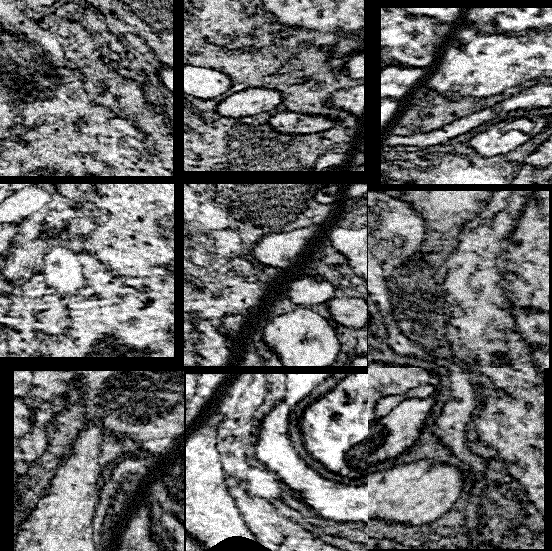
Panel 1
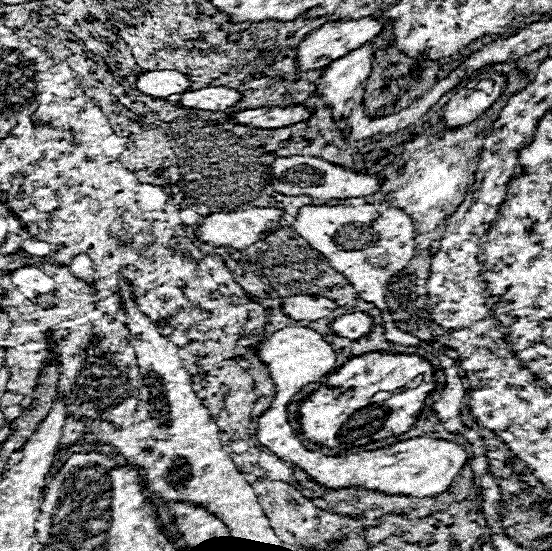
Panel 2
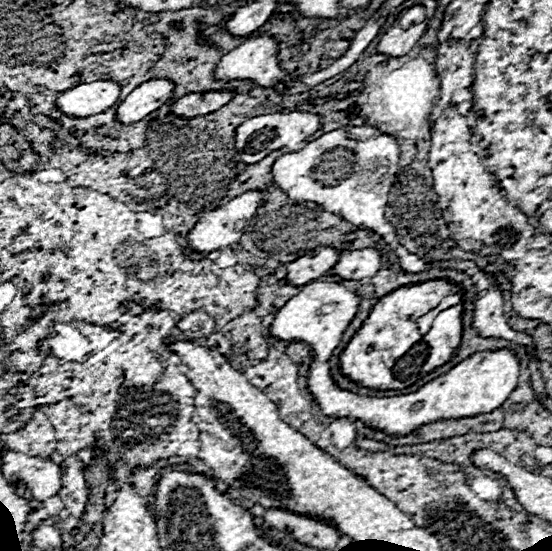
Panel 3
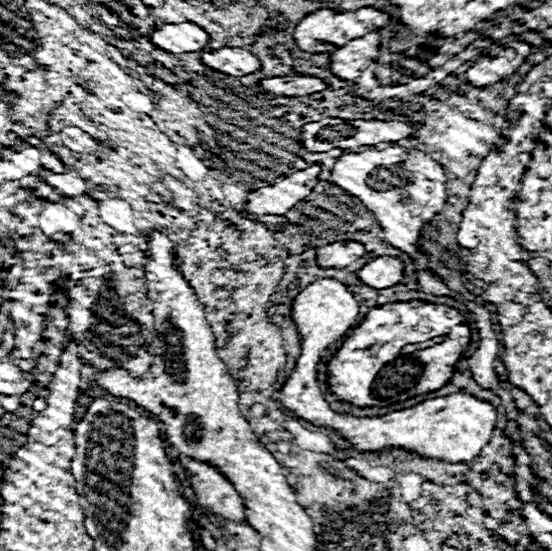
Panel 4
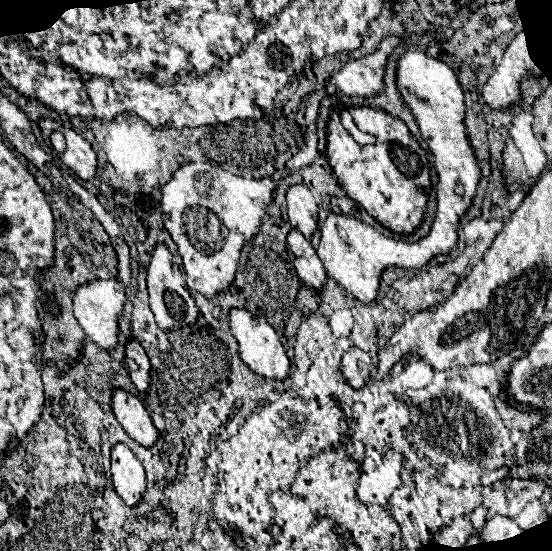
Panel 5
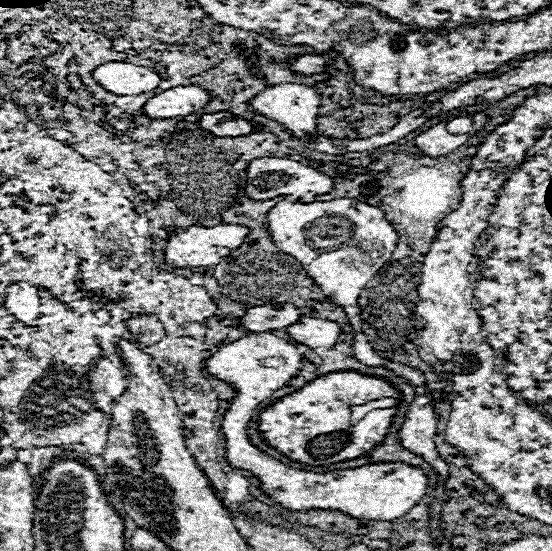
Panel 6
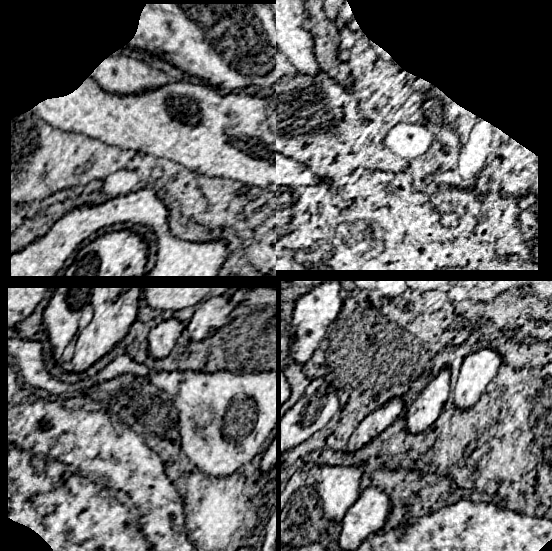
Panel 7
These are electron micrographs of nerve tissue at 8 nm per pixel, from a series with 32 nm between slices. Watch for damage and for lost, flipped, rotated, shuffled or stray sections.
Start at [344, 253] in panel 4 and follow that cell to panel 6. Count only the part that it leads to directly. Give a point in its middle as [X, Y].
[261, 317]

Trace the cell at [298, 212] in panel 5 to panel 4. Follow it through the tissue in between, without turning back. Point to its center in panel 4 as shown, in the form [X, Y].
[381, 273]

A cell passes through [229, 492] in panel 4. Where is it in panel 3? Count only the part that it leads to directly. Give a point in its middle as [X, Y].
[325, 537]

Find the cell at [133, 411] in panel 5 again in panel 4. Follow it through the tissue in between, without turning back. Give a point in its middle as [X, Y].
[233, 61]

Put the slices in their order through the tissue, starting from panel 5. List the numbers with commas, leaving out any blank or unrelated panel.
5, 6, 3, 1, 7, 2, 4

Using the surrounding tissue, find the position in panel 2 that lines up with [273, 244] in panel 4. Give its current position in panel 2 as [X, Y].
[236, 283]

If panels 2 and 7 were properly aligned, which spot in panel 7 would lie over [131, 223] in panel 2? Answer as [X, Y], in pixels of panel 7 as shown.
[371, 246]

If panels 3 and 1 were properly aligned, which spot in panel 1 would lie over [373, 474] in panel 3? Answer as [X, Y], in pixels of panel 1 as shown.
[269, 540]

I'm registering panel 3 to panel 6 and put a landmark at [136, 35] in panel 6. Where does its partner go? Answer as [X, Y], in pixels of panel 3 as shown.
[78, 57]

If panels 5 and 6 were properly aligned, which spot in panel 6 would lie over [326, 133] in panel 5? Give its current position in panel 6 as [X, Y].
[374, 380]

